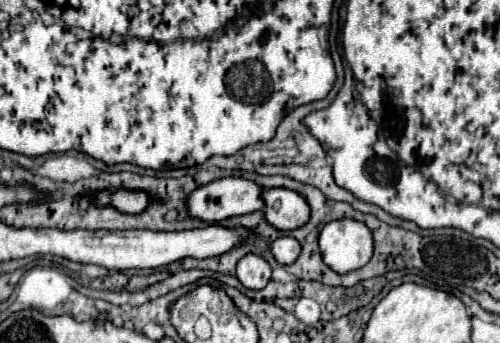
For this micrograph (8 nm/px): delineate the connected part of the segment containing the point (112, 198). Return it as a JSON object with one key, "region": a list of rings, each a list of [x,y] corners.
{"region":[[[100,191],[94,199],[98,205],[114,205],[116,209],[124,213],[140,213],[148,207],[150,197],[144,191]]]}

